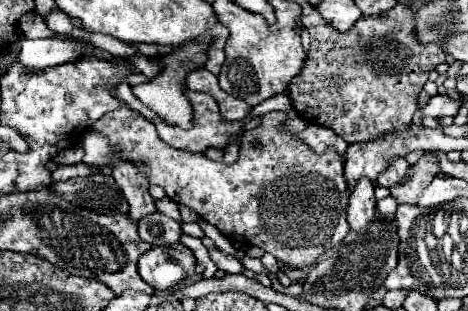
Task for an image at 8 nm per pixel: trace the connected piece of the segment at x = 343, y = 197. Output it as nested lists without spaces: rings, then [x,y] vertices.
[[[129,107],[103,115],[91,129],[105,135],[123,161],[133,165],[145,163],[151,183],[163,187],[175,203],[197,211],[201,219],[215,225],[229,241],[261,247],[283,265],[303,269],[349,233],[349,187],[343,177],[343,157],[335,151],[315,155],[293,133],[281,129],[285,119],[283,111],[263,115],[263,123],[241,137],[239,161],[233,165],[211,161],[203,153],[169,147],[159,139],[155,125]]]

